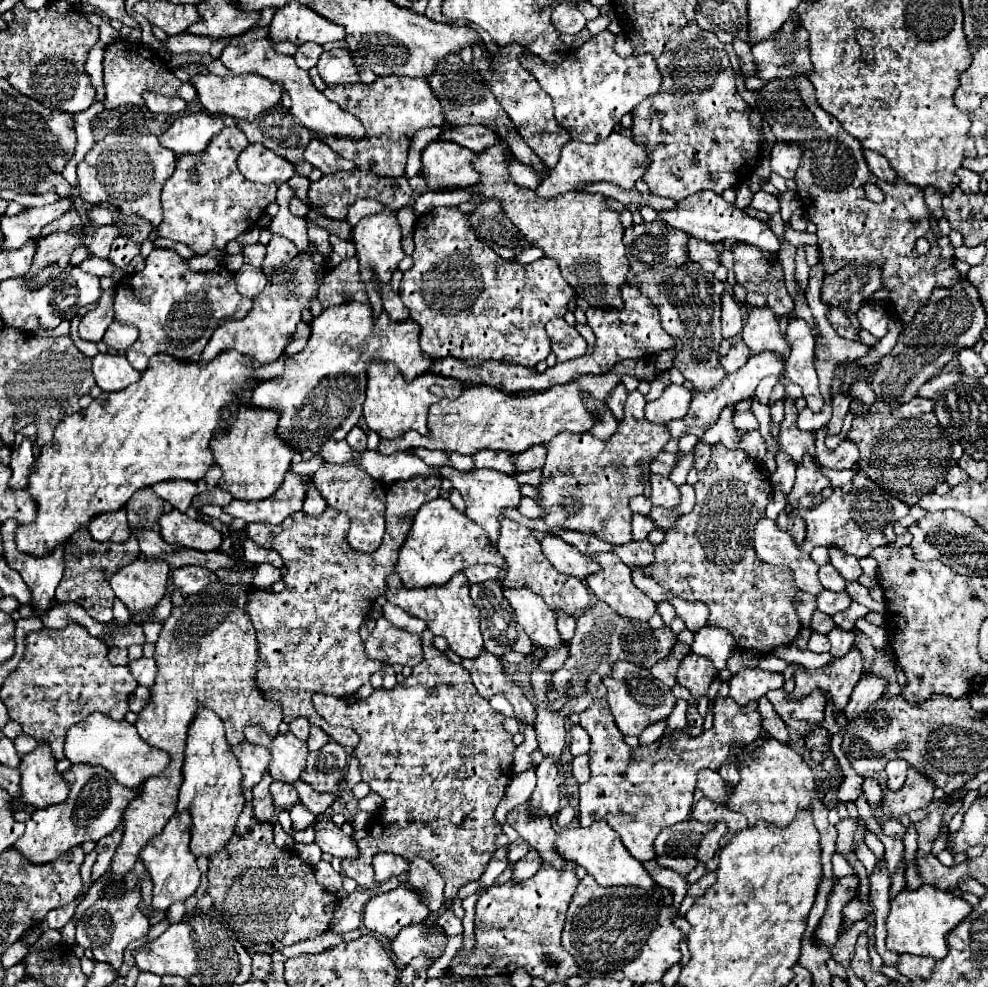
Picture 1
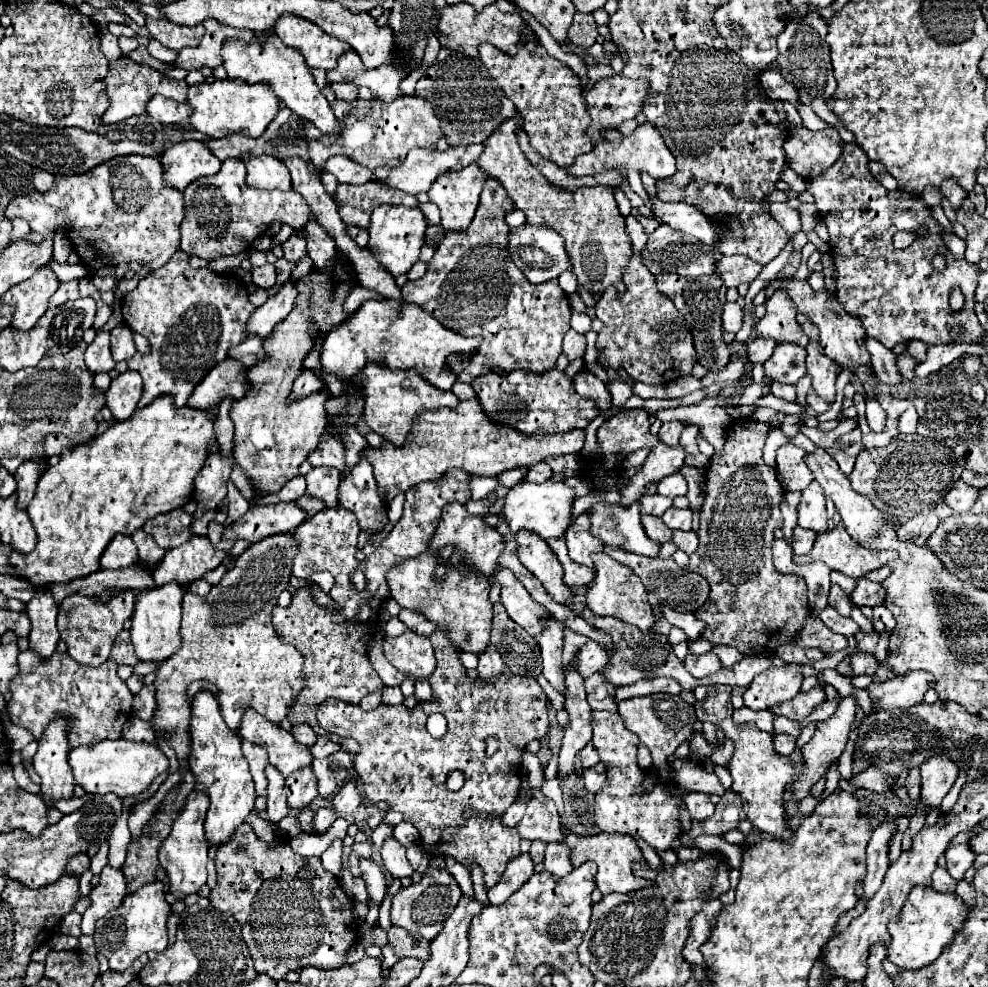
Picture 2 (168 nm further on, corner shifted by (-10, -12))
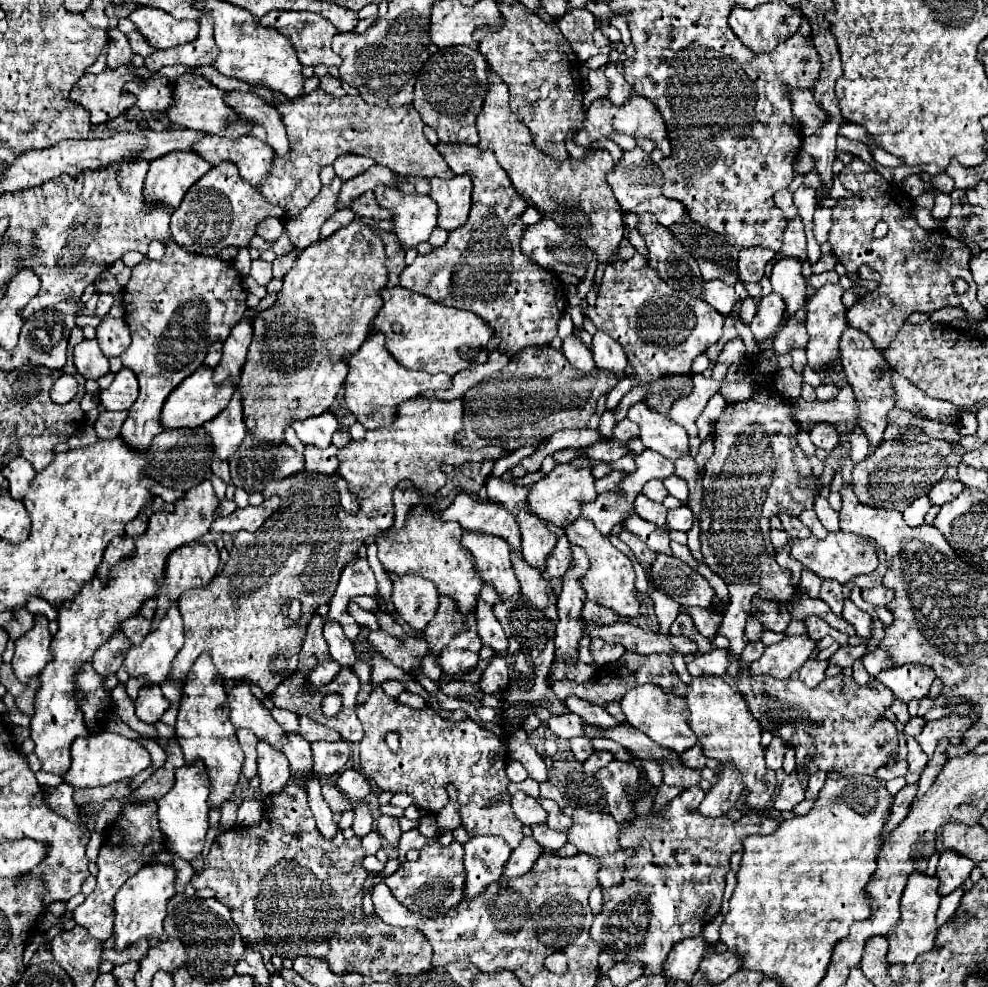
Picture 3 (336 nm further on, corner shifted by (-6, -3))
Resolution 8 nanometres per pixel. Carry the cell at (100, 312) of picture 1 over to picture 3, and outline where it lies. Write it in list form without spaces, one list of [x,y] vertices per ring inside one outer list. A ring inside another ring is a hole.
[[[87,339],[81,341],[75,347],[73,357],[75,357],[77,371],[85,379],[99,379],[99,377],[103,377],[103,375],[109,373],[109,361],[101,353],[101,349],[97,345],[97,339],[93,339],[93,341],[87,341]]]

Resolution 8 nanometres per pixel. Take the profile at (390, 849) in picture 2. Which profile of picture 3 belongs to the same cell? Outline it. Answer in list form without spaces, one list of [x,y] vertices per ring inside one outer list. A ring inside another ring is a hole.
[[[379,815],[379,817],[377,817],[377,831],[379,831],[381,837],[383,837],[385,841],[389,841],[391,845],[397,845],[397,843],[399,843],[401,829],[399,829],[399,821],[397,821],[397,817]]]

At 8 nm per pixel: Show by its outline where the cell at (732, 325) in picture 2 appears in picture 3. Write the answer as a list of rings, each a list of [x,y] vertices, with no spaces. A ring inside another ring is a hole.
[[[711,279],[711,281],[705,281],[705,285],[703,285],[703,301],[707,301],[711,307],[719,309],[719,313],[729,315],[729,311],[735,305],[735,291],[733,291],[733,287],[725,285],[723,281]]]

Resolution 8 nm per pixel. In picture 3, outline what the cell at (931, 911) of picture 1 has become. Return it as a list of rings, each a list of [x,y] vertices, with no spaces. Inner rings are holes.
[[[911,873],[907,879],[907,887],[901,897],[901,919],[897,921],[895,929],[887,933],[889,941],[889,953],[887,959],[889,963],[913,963],[917,955],[929,951],[933,947],[933,939],[937,935],[937,925],[935,925],[935,913],[939,909],[941,897],[937,895],[937,877],[929,877],[923,873]]]

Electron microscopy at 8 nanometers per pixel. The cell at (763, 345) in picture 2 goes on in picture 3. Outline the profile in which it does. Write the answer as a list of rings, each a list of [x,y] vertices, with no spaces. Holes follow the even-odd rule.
[[[777,293],[761,297],[757,313],[751,321],[751,331],[753,331],[755,339],[765,341],[777,329],[779,321],[783,319],[783,313],[785,313],[783,297],[779,297]]]

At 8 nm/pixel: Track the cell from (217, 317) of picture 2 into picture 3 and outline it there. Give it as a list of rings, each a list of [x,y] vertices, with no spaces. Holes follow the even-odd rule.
[[[175,241],[165,243],[165,255],[163,259],[155,261],[145,257],[139,265],[131,269],[131,279],[123,289],[123,305],[125,305],[125,321],[131,331],[131,345],[121,355],[123,367],[131,369],[139,379],[139,399],[129,409],[129,417],[123,423],[121,437],[131,445],[133,449],[139,447],[143,451],[149,449],[155,435],[163,431],[159,425],[159,415],[163,409],[163,401],[167,395],[191,373],[195,373],[209,349],[215,341],[225,341],[235,327],[235,323],[241,319],[245,307],[247,291],[243,289],[243,277],[237,273],[237,269],[223,261],[221,257],[205,257],[189,253],[187,249],[181,249]]]

